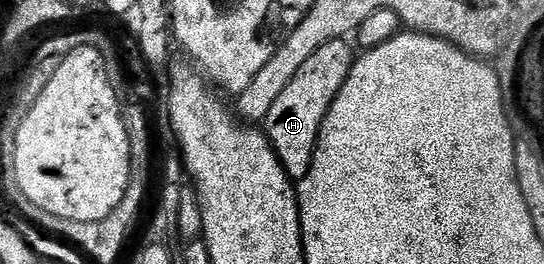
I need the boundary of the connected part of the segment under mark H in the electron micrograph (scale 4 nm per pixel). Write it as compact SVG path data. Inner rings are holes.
M340 39L320 46L320 50L316 50L316 54L312 54L312 58L304 62L296 78L292 78L284 94L276 98L272 110L268 110L266 115L264 121L266 136L270 139L270 145L274 147L274 152L280 158L284 170L295 182L303 180L308 174L320 126L354 65L355 49L353 47L350 49L346 43L345 39Z

